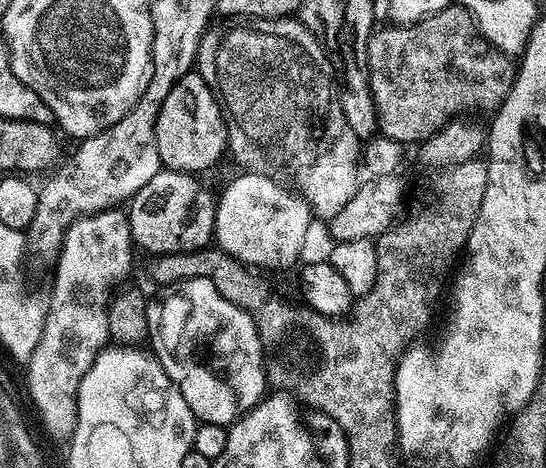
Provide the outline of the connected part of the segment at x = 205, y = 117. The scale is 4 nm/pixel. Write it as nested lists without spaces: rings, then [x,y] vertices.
[[[201,73],[185,74],[164,99],[160,116],[156,116],[156,148],[167,170],[181,170],[194,174],[214,166],[228,150],[227,121],[215,91],[202,78]]]

